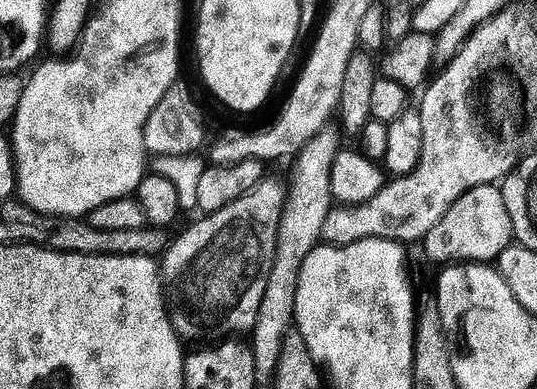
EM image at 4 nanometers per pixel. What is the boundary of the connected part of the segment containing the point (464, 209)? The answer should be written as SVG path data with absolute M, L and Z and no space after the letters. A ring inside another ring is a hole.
M481 185L472 187L452 207L448 213L428 231L424 248L426 257L435 261L438 267L448 265L484 265L497 262L498 256L515 244L512 231L512 219L508 216L508 207L504 203L504 195L498 185Z

